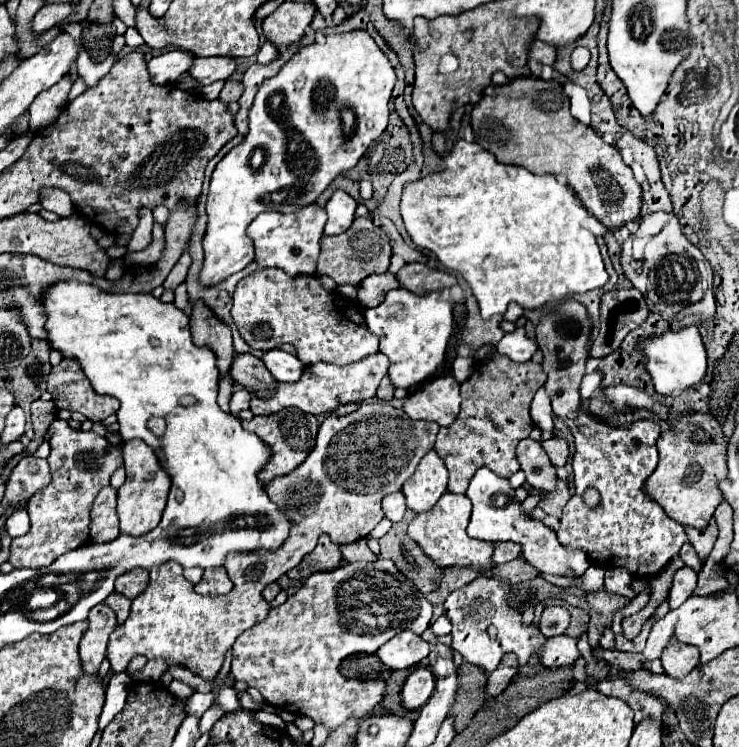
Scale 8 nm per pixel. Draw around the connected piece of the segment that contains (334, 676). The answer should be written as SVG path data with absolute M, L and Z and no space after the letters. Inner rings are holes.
M378 558L376 562L352 562L342 564L332 572L312 574L302 588L290 596L278 608L270 608L266 620L254 624L242 632L232 646L232 676L248 686L256 688L266 702L284 708L292 714L310 716L314 722L322 722L328 730L334 730L348 716L364 718L382 700L384 682L382 680L346 680L338 672L338 664L356 652L376 652L384 640L390 640L398 630L412 630L414 634L424 634L432 618L432 604L428 598L408 580L390 560Z

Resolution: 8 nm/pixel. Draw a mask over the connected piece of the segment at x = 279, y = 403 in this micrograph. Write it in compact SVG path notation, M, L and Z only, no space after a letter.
M382 352L370 354L354 364L346 364L346 366L336 366L336 364L328 364L328 362L318 362L318 364L310 364L304 368L300 380L296 382L276 382L276 388L272 392L272 396L262 398L258 394L250 394L250 410L252 414L272 414L278 412L286 406L296 406L304 412L310 412L314 416L318 414L330 414L332 410L336 410L342 404L350 404L350 402L364 402L368 398L376 396L378 384L380 380L388 374L388 358Z

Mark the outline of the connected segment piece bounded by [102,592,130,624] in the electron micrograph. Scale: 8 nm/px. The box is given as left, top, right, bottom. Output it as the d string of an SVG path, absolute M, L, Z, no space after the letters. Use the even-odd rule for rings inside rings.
M112 592L102 604L110 606L114 612L116 612L116 618L118 618L118 624L122 624L130 612L130 598L124 598L122 594L118 592Z

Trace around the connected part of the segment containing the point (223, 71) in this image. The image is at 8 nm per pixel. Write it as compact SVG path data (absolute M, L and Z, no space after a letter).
M214 56L214 58L194 58L192 68L188 70L192 78L196 78L200 84L212 84L216 80L226 80L234 72L234 60L226 60L226 56Z

